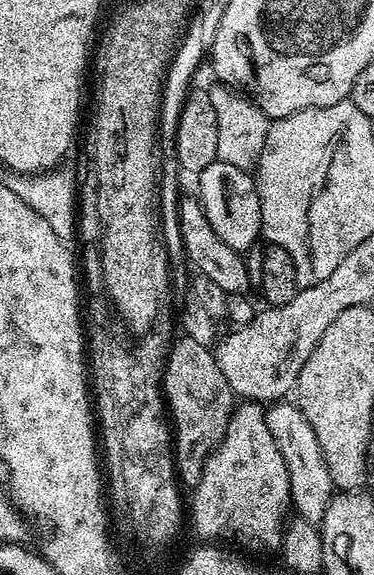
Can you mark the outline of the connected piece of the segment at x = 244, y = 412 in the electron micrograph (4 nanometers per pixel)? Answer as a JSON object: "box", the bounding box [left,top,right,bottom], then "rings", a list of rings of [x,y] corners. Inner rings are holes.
{"box":[192,402,292,553],"rings":[[[237,402],[226,425],[226,433],[204,460],[200,480],[194,485],[192,519],[196,522],[197,533],[204,541],[233,539],[244,547],[257,543],[272,553],[279,552],[292,507],[290,485],[282,449],[278,449],[278,441],[274,441],[274,433],[270,433],[265,404]]]}

